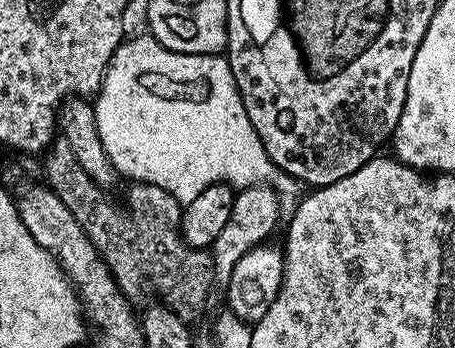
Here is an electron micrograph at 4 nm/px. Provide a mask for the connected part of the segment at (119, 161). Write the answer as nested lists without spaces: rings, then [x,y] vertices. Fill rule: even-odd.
[[[150,37],[144,39],[131,39],[120,43],[113,53],[111,63],[107,66],[107,72],[103,78],[103,85],[99,88],[93,99],[95,116],[97,117],[97,133],[101,133],[101,141],[105,145],[105,153],[113,161],[116,172],[120,176],[128,175],[131,181],[140,183],[152,183],[171,193],[177,201],[185,205],[197,197],[209,185],[214,183],[226,183],[232,189],[252,187],[258,183],[270,184],[271,178],[277,175],[274,161],[265,153],[265,145],[261,145],[261,137],[257,137],[257,129],[253,129],[253,121],[249,121],[249,113],[245,113],[245,105],[239,96],[237,85],[233,81],[233,73],[229,69],[229,61],[222,55],[186,55],[165,49],[159,42]]]

